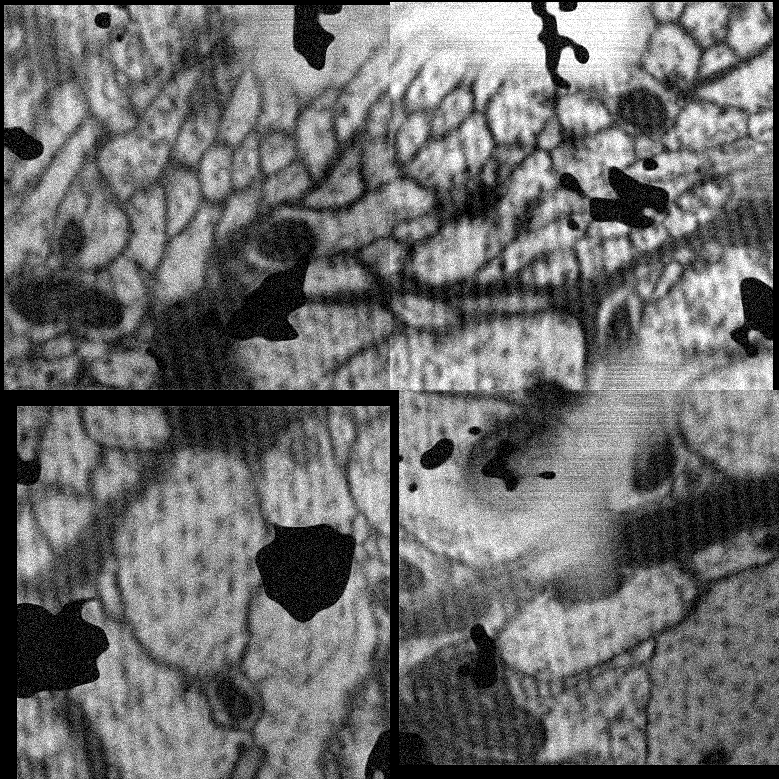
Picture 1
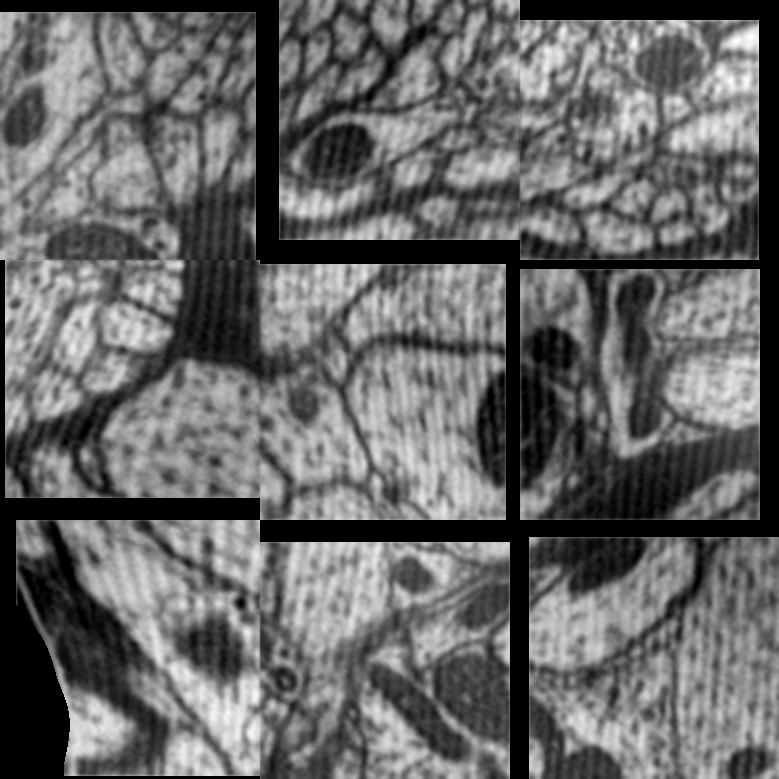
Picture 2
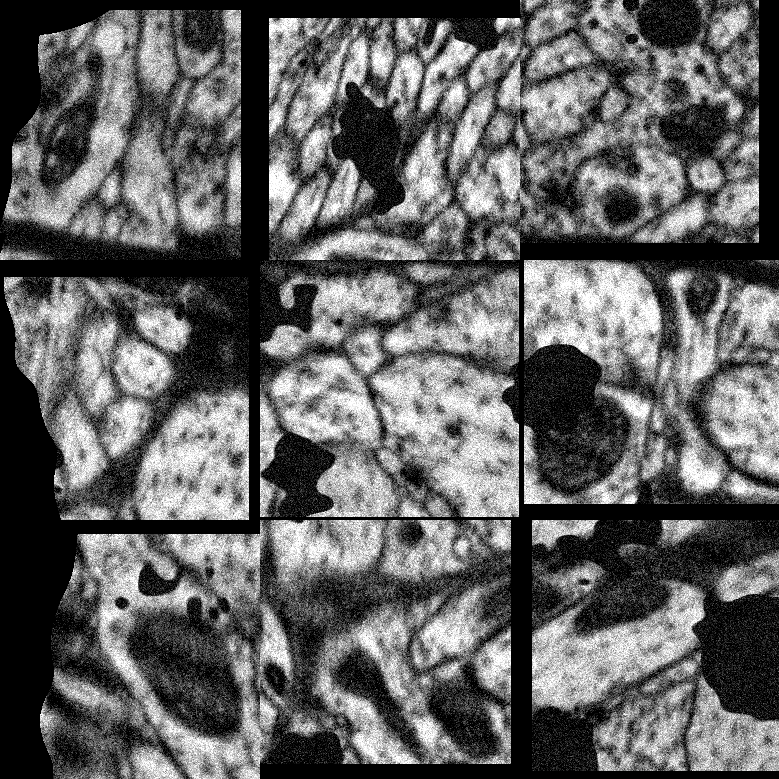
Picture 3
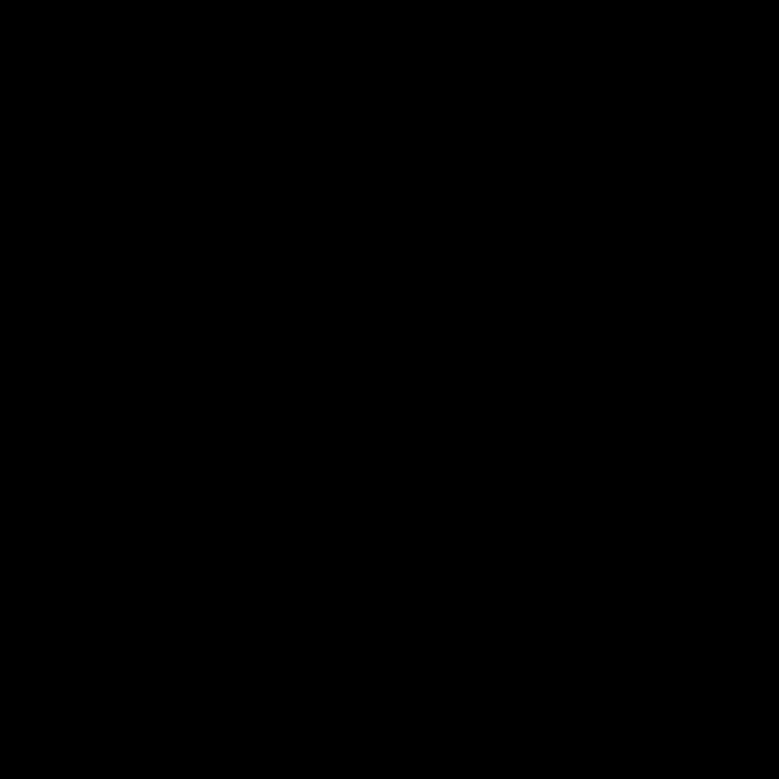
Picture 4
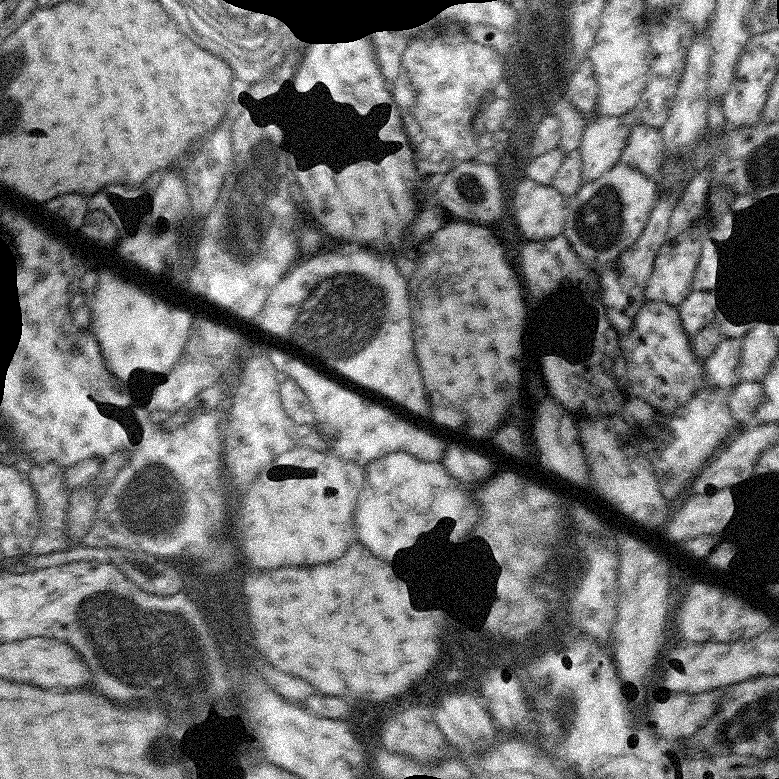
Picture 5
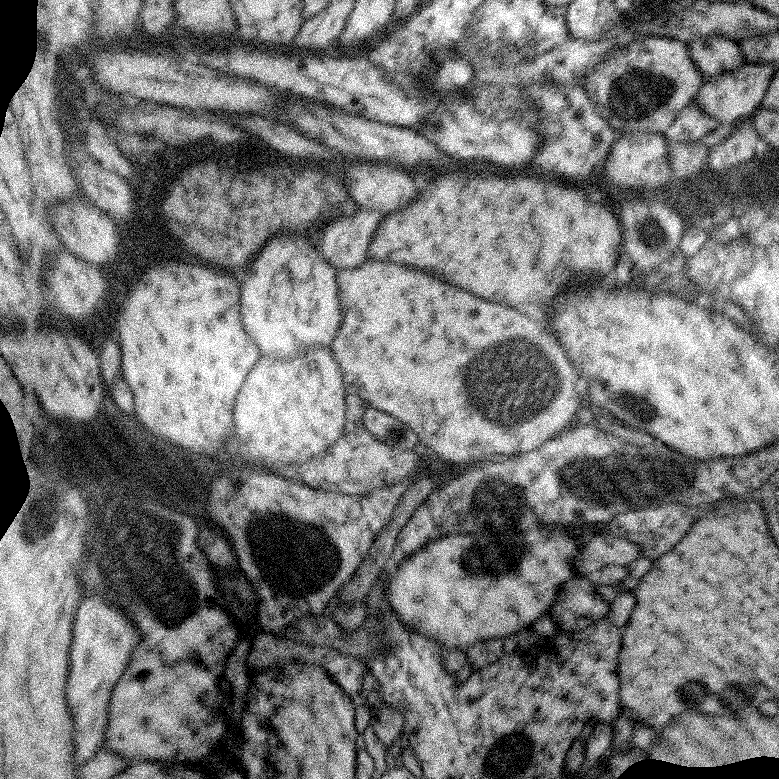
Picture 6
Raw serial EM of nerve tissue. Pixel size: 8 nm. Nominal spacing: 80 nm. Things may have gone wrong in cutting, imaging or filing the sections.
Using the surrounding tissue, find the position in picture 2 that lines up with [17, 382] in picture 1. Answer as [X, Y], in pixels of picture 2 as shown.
[62, 301]

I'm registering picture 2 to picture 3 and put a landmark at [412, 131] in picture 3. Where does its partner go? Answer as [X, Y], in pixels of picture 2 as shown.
[404, 29]

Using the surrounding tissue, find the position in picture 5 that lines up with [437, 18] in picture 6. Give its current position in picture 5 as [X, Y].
[711, 433]

